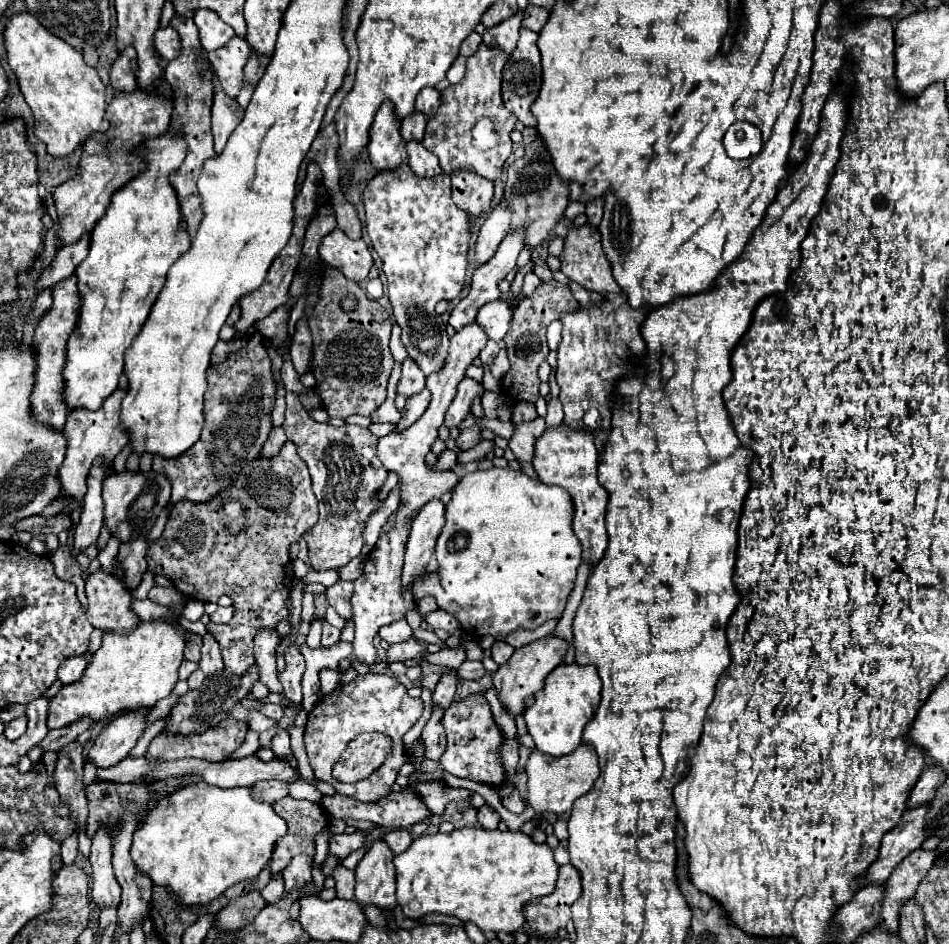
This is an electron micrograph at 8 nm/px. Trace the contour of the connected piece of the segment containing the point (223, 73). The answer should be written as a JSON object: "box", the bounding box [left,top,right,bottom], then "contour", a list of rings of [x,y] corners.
{"box":[209,37,251,97],"contour":[[[237,37],[231,39],[227,47],[209,53],[209,61],[219,79],[219,85],[229,97],[235,97],[243,87],[243,67],[249,55],[251,55],[251,47],[247,45],[247,41],[241,41]]]}

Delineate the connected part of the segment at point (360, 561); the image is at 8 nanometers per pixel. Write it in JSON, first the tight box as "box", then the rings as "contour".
{"box":[337,554,367,581],"contour":[[[360,554],[347,563],[345,567],[337,569],[337,573],[339,573],[339,577],[345,579],[345,581],[355,581],[357,577],[363,573],[366,562],[367,556]]]}

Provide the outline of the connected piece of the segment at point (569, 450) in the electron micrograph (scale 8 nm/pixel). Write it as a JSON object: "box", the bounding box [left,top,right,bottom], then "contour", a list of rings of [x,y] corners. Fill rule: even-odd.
{"box":[533,425,607,565],"contour":[[[569,425],[547,427],[545,433],[535,443],[533,467],[539,479],[547,485],[559,485],[569,491],[573,499],[573,531],[583,545],[583,561],[597,565],[607,549],[605,531],[605,511],[607,511],[607,491],[597,481],[597,461],[599,453],[593,435],[585,429],[573,429]]]}

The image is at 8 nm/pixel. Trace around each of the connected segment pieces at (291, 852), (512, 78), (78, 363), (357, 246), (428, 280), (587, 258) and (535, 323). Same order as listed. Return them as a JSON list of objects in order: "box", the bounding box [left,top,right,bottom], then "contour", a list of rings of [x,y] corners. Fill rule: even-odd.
[{"box":[271,795,329,873],"contour":[[[289,795],[273,803],[273,807],[287,821],[287,833],[279,839],[271,861],[271,873],[279,873],[291,857],[301,853],[315,855],[315,835],[329,825],[329,819],[317,803],[291,799]]]},{"box":[503,29,543,127],"contour":[[[521,29],[521,37],[517,41],[515,51],[511,53],[509,61],[505,63],[503,69],[503,103],[505,107],[525,125],[525,127],[535,127],[537,119],[531,113],[531,105],[535,103],[539,89],[543,83],[543,73],[541,73],[541,55],[537,49],[537,33],[531,29]]]},{"box":[65,129,191,411],"contour":[[[167,129],[163,135],[143,143],[143,147],[135,149],[135,155],[143,159],[145,169],[117,189],[111,197],[111,203],[105,215],[99,219],[91,233],[91,249],[87,259],[75,269],[79,277],[79,291],[81,291],[81,311],[79,323],[67,343],[67,363],[65,363],[65,401],[69,411],[75,407],[85,409],[99,409],[103,401],[117,389],[119,377],[123,373],[123,355],[131,347],[133,339],[139,335],[143,323],[149,317],[149,311],[165,285],[165,277],[169,267],[191,247],[191,239],[187,233],[179,233],[185,229],[183,213],[179,209],[177,193],[169,183],[171,171],[175,171],[185,155],[187,155],[187,141],[177,133],[177,129]]]},{"box":[319,229,373,281],"contour":[[[341,229],[331,231],[319,245],[319,257],[325,265],[339,269],[351,281],[365,281],[373,267],[373,257],[363,239],[353,241]]]},{"box":[365,163,471,375],"contour":[[[401,163],[399,167],[391,169],[391,171],[381,171],[377,173],[365,187],[365,211],[367,211],[367,233],[369,233],[369,239],[371,239],[371,245],[373,249],[377,251],[377,255],[381,257],[383,261],[383,273],[387,277],[387,297],[389,297],[389,303],[393,307],[393,317],[395,317],[395,323],[401,327],[401,341],[409,353],[411,359],[415,359],[415,363],[419,363],[419,367],[423,367],[423,373],[425,375],[431,375],[435,371],[439,371],[439,367],[443,367],[443,359],[447,357],[447,347],[449,347],[449,337],[445,333],[445,323],[443,319],[437,315],[435,311],[435,305],[439,301],[453,301],[461,291],[463,291],[463,285],[465,285],[465,273],[467,273],[467,253],[469,253],[469,239],[471,239],[471,231],[469,231],[469,215],[467,211],[459,209],[453,199],[451,199],[451,181],[449,181],[449,175],[447,173],[441,173],[433,179],[421,179],[417,177],[411,167],[407,163]]]},{"box":[559,223,621,293],"contour":[[[585,223],[579,227],[569,227],[567,237],[565,237],[565,247],[559,255],[561,261],[561,271],[573,279],[575,283],[583,285],[589,291],[597,291],[597,293],[621,293],[621,287],[617,285],[617,281],[613,279],[613,271],[611,271],[611,263],[603,253],[601,247],[601,233],[597,227]]]},{"box":[501,279,579,403],"contour":[[[551,279],[551,281],[541,281],[541,285],[513,309],[511,329],[505,335],[511,369],[501,379],[501,391],[507,399],[511,399],[513,403],[517,403],[517,401],[535,403],[539,399],[541,381],[537,377],[537,369],[547,359],[547,353],[549,353],[549,347],[545,341],[547,327],[551,325],[551,321],[559,319],[559,315],[563,311],[573,311],[577,307],[579,307],[579,303],[575,301],[569,287],[565,283],[557,283],[555,279]]]}]

